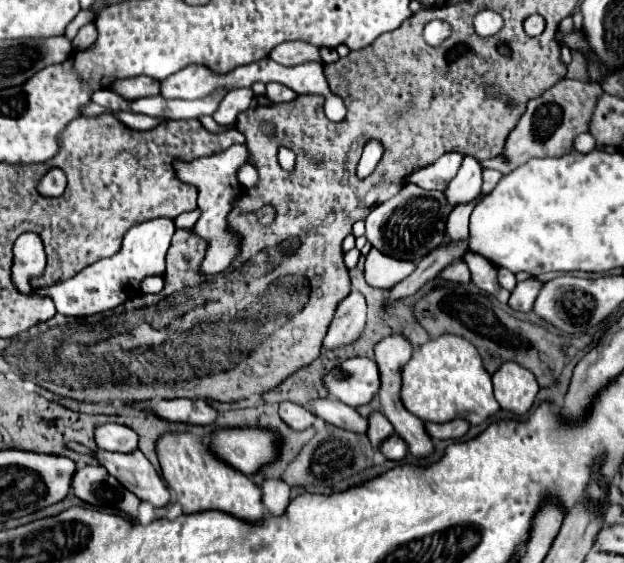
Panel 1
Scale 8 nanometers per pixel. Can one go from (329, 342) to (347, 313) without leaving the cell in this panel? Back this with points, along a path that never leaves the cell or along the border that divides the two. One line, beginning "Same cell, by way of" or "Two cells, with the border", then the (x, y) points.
Same cell, by way of (340, 328)

